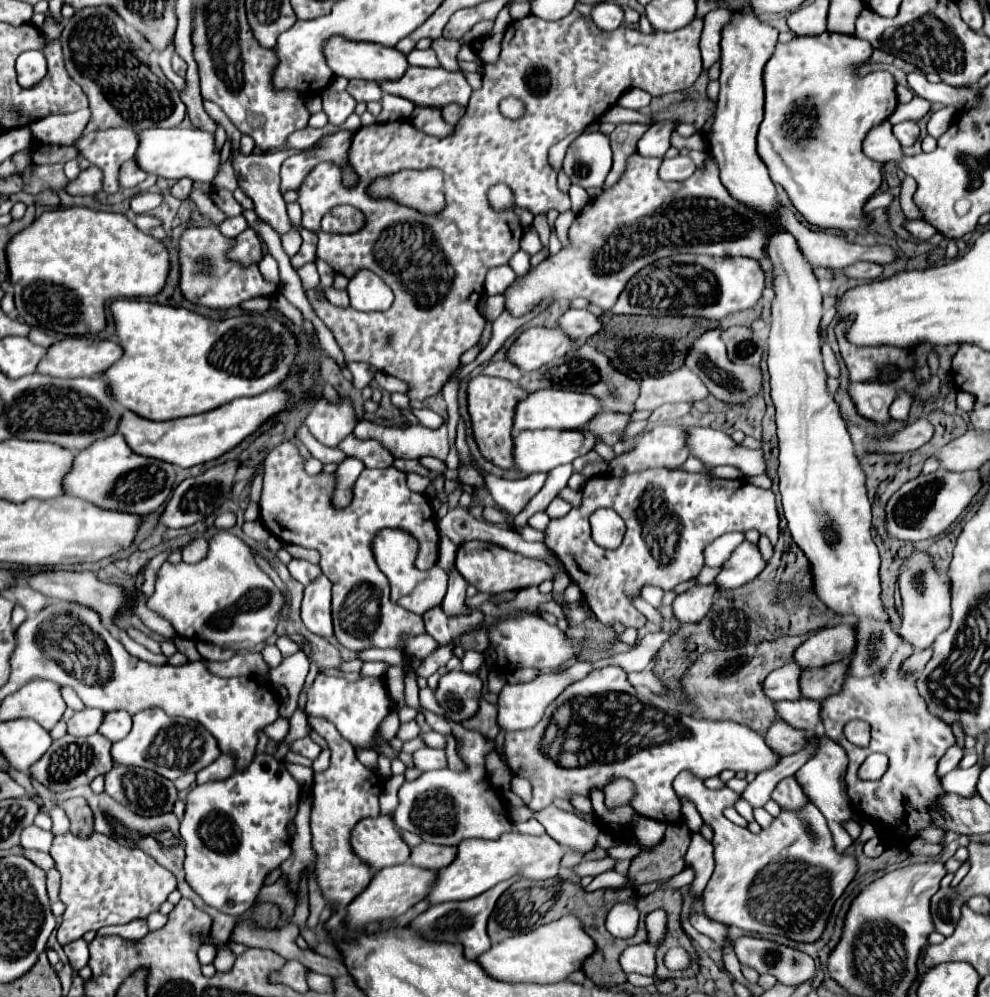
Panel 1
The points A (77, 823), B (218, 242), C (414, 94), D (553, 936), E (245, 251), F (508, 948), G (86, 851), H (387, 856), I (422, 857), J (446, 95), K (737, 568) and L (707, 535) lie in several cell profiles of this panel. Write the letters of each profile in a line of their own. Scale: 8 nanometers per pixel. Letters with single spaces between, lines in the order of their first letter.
A
B
C J
D F
E
G
H
I
K
L

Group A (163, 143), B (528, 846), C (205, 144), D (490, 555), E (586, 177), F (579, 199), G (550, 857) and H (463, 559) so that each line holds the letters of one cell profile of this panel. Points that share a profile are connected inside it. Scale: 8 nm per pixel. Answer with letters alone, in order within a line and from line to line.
A C
B G
D H
E
F

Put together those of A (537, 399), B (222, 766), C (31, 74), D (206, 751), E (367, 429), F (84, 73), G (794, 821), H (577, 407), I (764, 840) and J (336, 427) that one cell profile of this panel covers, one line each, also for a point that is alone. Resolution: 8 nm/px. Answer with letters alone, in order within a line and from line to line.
A H
B
C
D
E
F
G I
J

